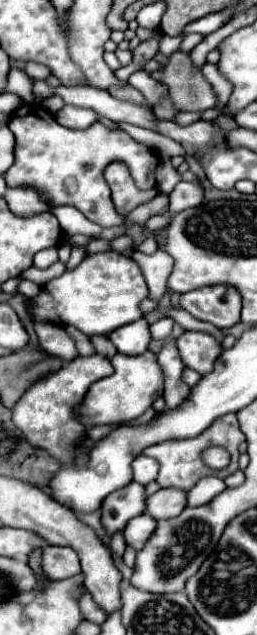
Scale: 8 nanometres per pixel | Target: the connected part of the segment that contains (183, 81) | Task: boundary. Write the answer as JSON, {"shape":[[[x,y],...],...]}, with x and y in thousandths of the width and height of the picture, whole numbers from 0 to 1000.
{"shape":[[[681,82],[634,113],[595,120],[658,135],[673,164],[712,176],[790,176],[837,167],[837,148],[790,126],[782,113],[743,107],[743,94],[712,82]]]}

